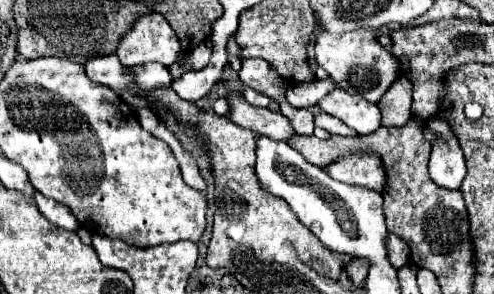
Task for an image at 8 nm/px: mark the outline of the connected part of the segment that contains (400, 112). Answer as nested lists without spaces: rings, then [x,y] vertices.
[[[399,76],[397,82],[385,92],[385,98],[377,102],[381,108],[381,124],[383,126],[405,126],[411,114],[411,82],[405,76]]]

